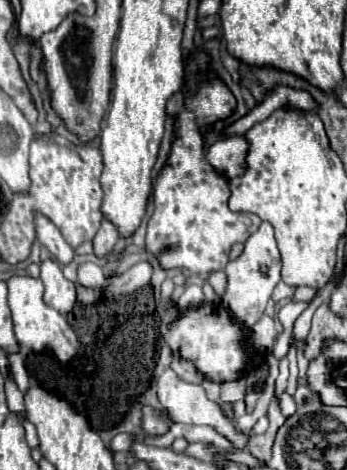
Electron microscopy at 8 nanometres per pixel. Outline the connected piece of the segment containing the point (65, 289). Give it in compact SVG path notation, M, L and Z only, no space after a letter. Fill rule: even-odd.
M41 262L41 282L45 286L45 304L59 314L69 314L75 306L75 284L65 280L57 262Z

